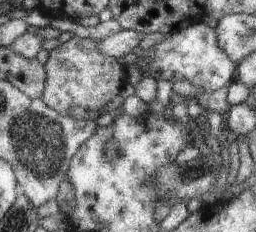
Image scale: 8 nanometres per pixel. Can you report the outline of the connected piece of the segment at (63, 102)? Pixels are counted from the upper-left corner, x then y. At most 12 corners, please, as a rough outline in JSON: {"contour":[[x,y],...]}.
{"contour":[[95,39],[50,52],[41,98],[63,116],[97,119],[126,67]]}

